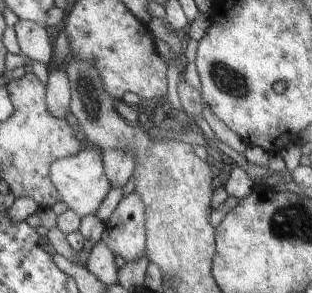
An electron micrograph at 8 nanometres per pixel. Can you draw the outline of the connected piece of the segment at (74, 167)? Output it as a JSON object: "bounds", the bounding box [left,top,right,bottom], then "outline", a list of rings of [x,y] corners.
{"bounds":[50,145,112,217],"outline":[[[88,145],[80,152],[70,157],[59,158],[57,162],[54,162],[50,169],[50,177],[60,193],[60,201],[80,217],[94,214],[112,190],[104,169],[102,151]]]}

